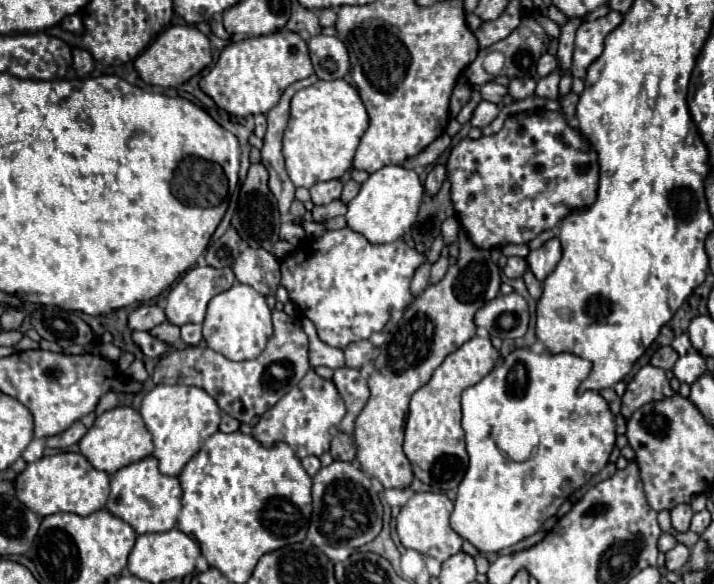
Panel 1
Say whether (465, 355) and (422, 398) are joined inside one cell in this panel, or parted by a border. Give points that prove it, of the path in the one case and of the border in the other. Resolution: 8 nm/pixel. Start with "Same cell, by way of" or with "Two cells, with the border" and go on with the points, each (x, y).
Same cell, by way of (473, 360), (471, 371), (448, 393)

